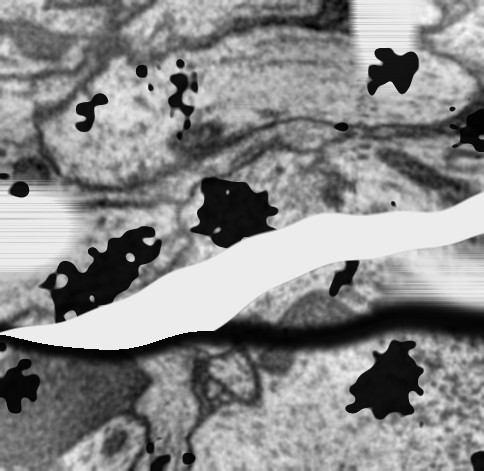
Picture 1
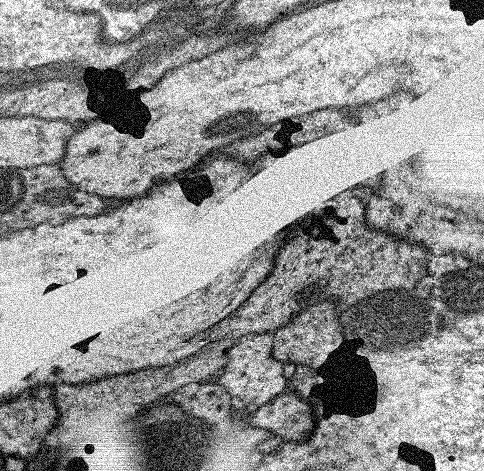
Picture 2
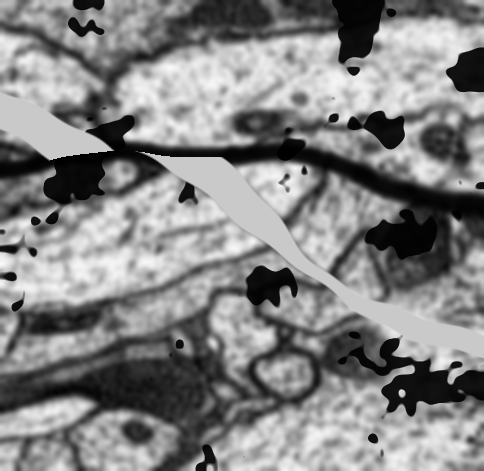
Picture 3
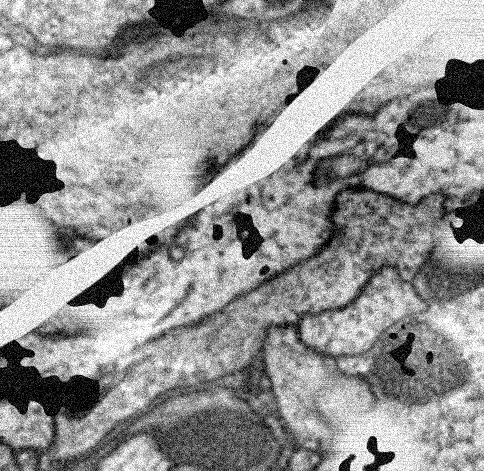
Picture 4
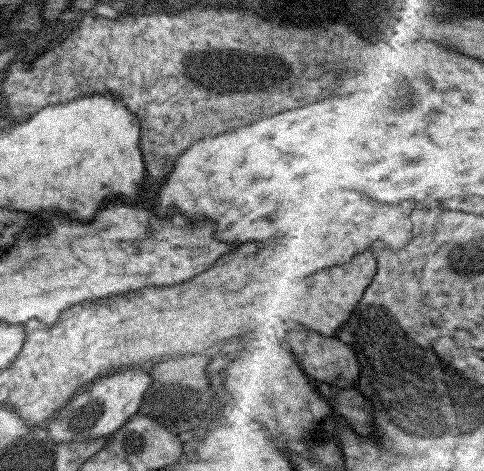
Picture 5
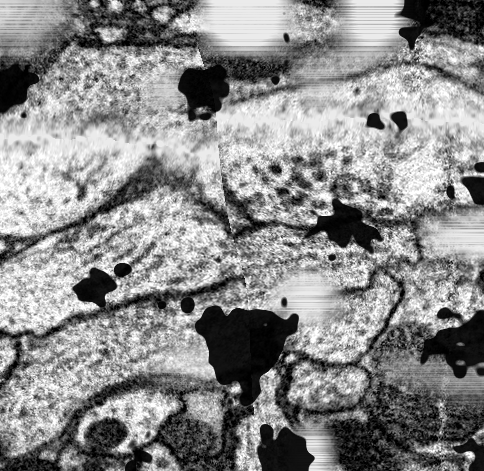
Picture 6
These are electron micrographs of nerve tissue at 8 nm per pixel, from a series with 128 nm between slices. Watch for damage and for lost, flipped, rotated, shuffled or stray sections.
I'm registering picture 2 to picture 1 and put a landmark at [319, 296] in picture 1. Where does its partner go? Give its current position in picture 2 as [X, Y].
[394, 291]

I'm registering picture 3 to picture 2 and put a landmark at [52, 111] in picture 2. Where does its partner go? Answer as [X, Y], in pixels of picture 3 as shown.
[101, 56]

